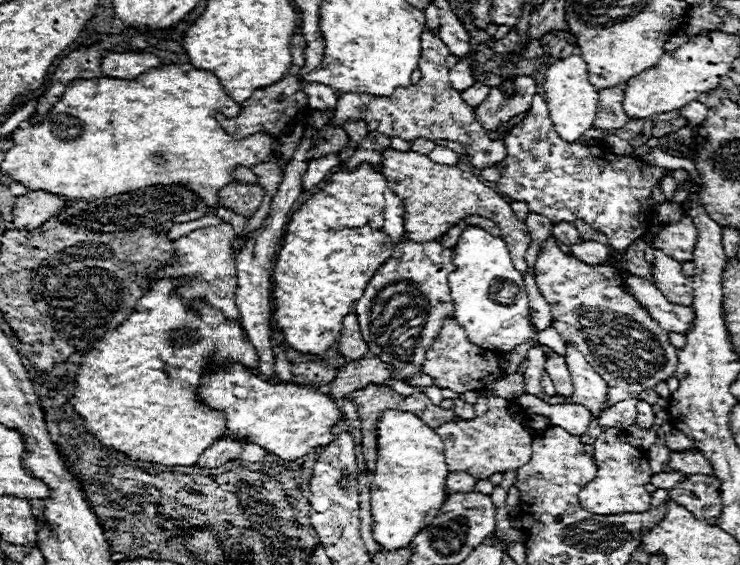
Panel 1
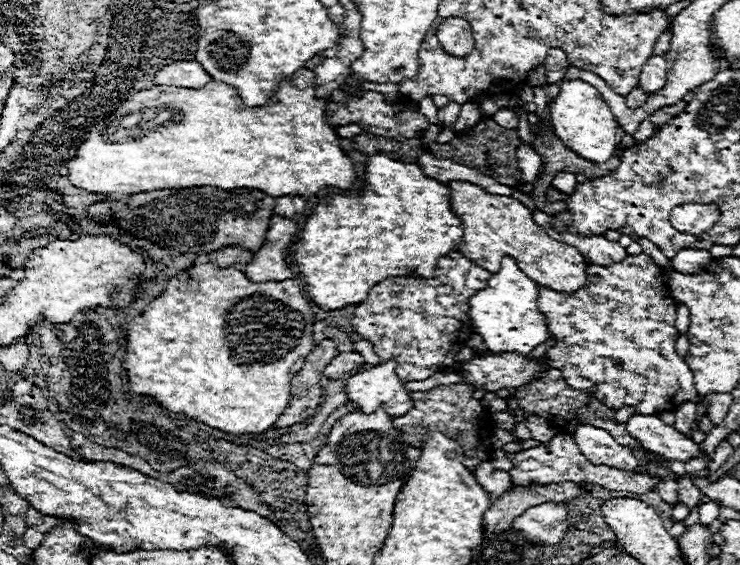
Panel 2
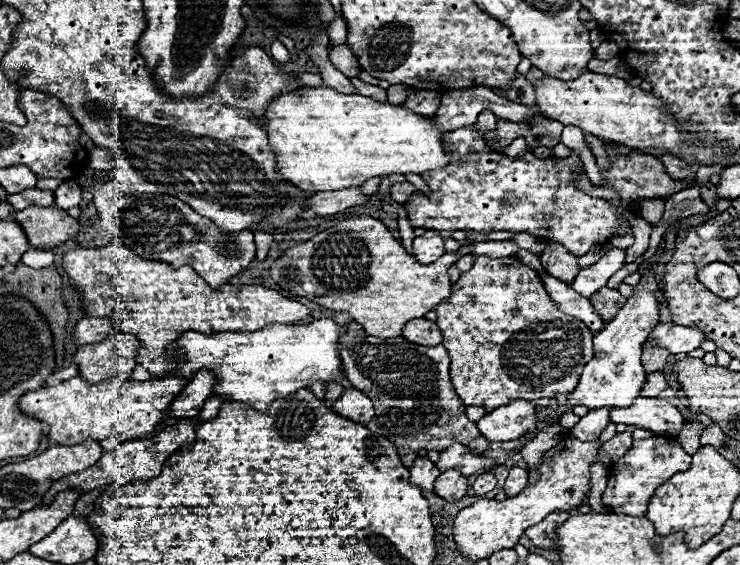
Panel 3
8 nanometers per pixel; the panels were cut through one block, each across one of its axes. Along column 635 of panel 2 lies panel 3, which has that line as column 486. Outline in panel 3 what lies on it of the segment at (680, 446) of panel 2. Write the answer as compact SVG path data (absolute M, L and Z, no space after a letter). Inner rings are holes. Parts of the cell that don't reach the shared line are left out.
M512 400L508 406L496 408L478 420L478 430L490 442L508 442L526 436L536 428L536 406L530 400Z

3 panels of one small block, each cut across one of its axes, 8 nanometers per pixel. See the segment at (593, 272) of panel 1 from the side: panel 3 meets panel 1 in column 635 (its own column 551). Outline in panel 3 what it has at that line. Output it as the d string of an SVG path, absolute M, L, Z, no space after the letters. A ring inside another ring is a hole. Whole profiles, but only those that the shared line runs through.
M478 256L468 272L462 272L452 286L452 296L438 308L438 328L442 330L442 346L450 354L450 378L464 406L482 406L488 412L510 404L510 400L540 400L558 394L572 394L584 364L592 360L592 330L584 322L556 308L544 290L536 270L518 262L515 256L490 258Z

